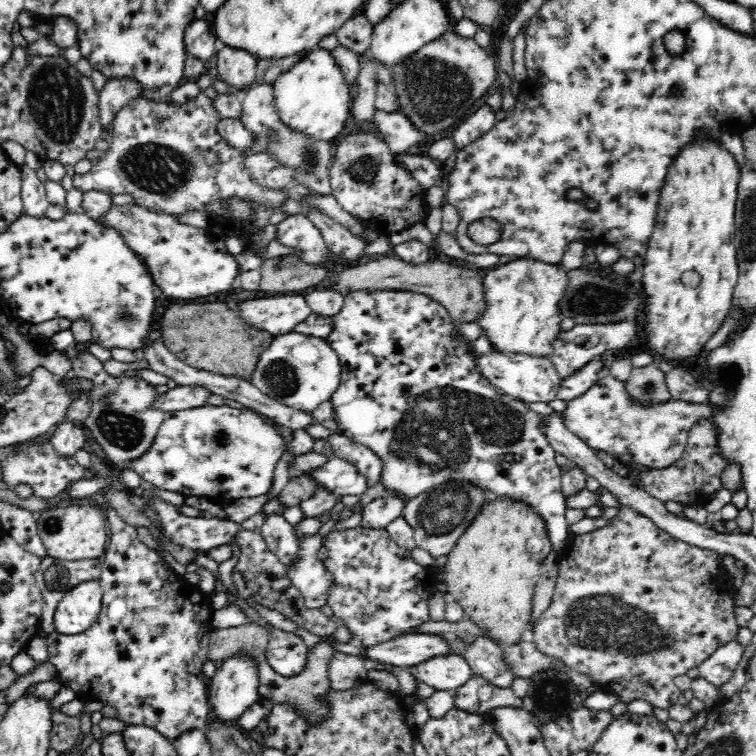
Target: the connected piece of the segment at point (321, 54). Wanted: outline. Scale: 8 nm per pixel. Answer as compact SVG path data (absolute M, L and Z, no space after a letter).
M314 48L296 62L290 70L283 72L273 82L274 106L283 124L297 132L303 132L314 140L337 141L349 129L352 98L346 82L331 51Z

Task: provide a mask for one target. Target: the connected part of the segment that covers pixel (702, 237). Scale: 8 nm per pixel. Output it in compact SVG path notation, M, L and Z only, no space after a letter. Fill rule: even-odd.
M697 138L689 143L686 143L674 157L674 160L670 163L668 167L666 178L661 188L661 196L659 200L658 210L657 210L657 221L654 226L652 236L649 240L649 247L646 250L646 256L643 258L642 264L642 286L644 288L645 294L647 295L646 302L646 322L644 322L644 334L646 338L644 343L646 344L646 349L650 352L657 360L666 360L675 365L684 365L689 362L689 359L694 356L699 356L702 353L703 346L710 340L710 338L722 327L723 322L729 315L732 308L732 298L734 296L734 287L737 283L737 278L739 277L739 268L737 261L737 250L735 247L734 232L736 232L735 222L735 212L736 212L736 200L738 200L738 180L740 180L740 174L743 168L738 165L734 156L720 145L716 141L710 141L706 138ZM686 272L696 272L700 276L700 283L695 288L687 288L682 280L682 276Z

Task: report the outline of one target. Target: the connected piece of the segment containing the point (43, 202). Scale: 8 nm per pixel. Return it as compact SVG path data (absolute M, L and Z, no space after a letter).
M20 165L19 169L22 173L21 197L23 214L32 217L44 217L44 213L51 203L48 200L44 183L38 179L36 170L28 167L28 165Z

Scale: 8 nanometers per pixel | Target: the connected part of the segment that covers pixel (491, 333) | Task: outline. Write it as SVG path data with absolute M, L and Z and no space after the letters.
M519 257L490 268L482 283L485 288L487 310L476 323L484 329L494 344L494 352L552 356L551 345L561 328L560 300L568 282L567 270L559 263L546 263L532 257Z

